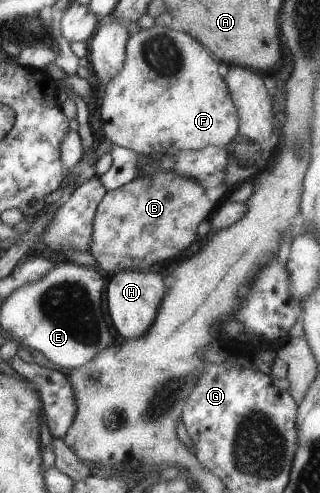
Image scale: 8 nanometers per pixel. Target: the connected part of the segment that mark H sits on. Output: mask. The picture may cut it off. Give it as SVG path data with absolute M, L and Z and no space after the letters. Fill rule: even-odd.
M123 270L111 275L105 290L107 312L111 317L111 324L122 339L137 340L143 338L145 332L149 332L147 328L151 328L151 324L155 322L155 314L166 290L162 277L148 270Z

